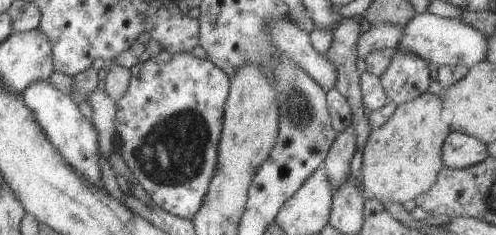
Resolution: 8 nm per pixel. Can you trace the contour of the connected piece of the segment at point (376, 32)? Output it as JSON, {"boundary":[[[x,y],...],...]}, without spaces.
{"boundary":[[[394,24],[367,25],[359,39],[358,57],[366,62],[367,57],[372,52],[377,52],[384,48],[396,49],[401,36],[401,29],[400,26],[395,26]]]}

